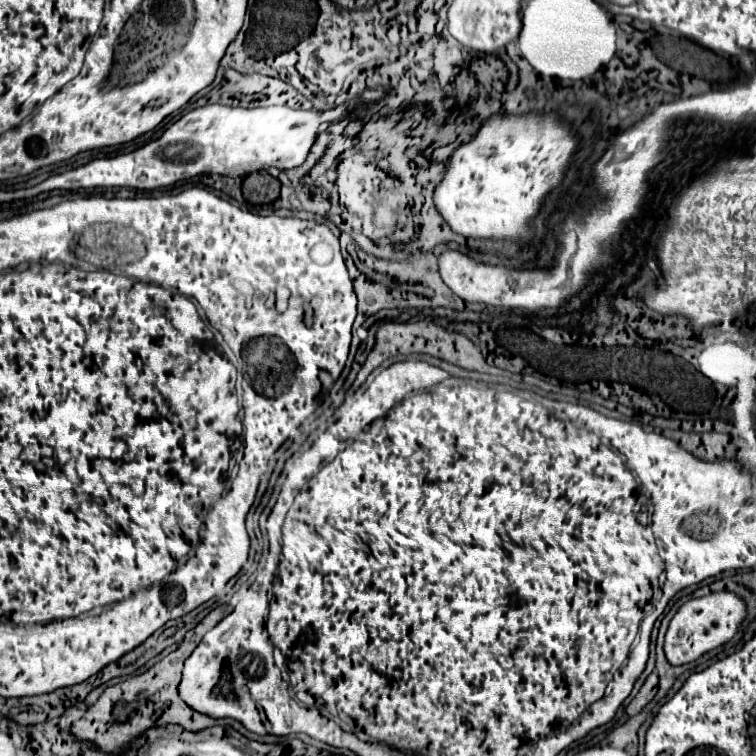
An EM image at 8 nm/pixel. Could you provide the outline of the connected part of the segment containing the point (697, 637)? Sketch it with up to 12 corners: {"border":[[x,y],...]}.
{"border":[[714,592],[670,620],[666,660],[688,664],[726,644],[746,614],[742,598]]}

